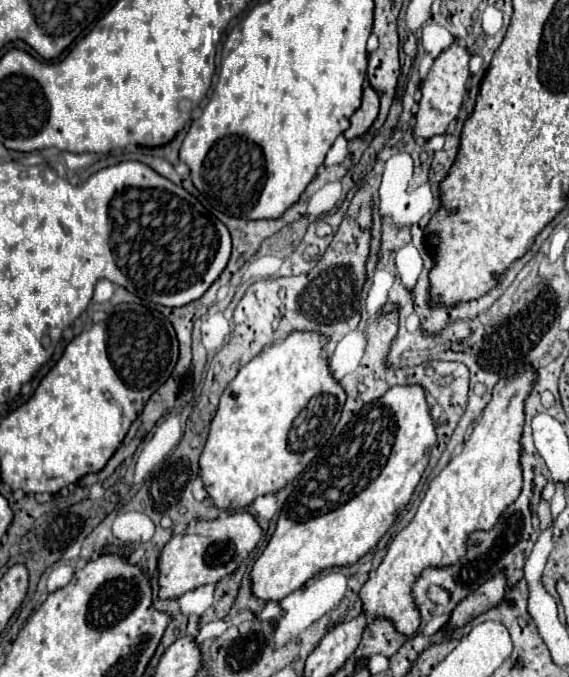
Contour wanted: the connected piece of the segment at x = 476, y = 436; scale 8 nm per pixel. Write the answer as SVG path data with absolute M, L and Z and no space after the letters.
M521 367L513 379L501 379L493 389L493 399L485 407L481 421L473 427L461 453L431 481L413 521L397 533L391 541L381 565L369 573L367 583L359 591L365 617L385 617L395 629L413 637L419 629L421 617L413 601L413 583L427 567L455 565L467 553L467 539L473 531L489 531L501 513L521 493L521 433L523 433L523 405L535 381L535 369Z

